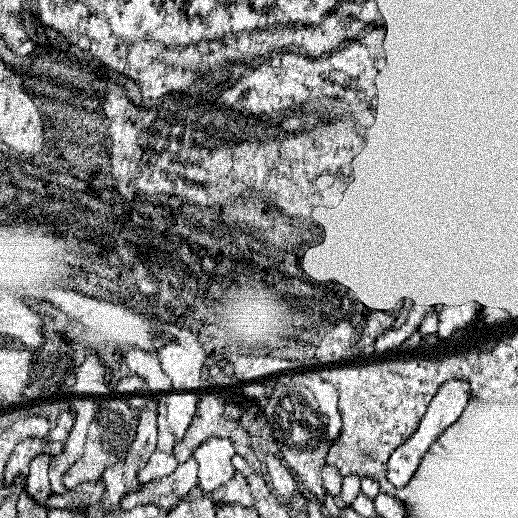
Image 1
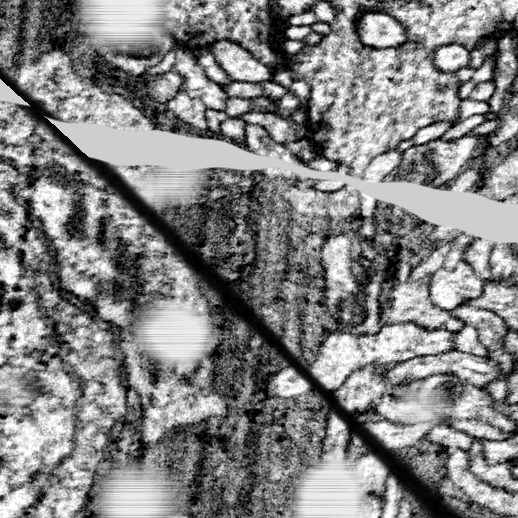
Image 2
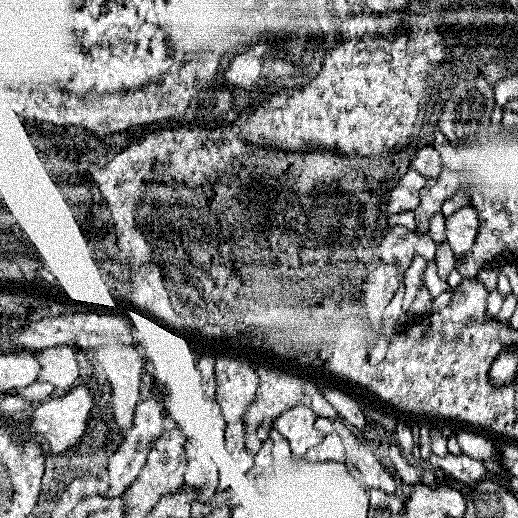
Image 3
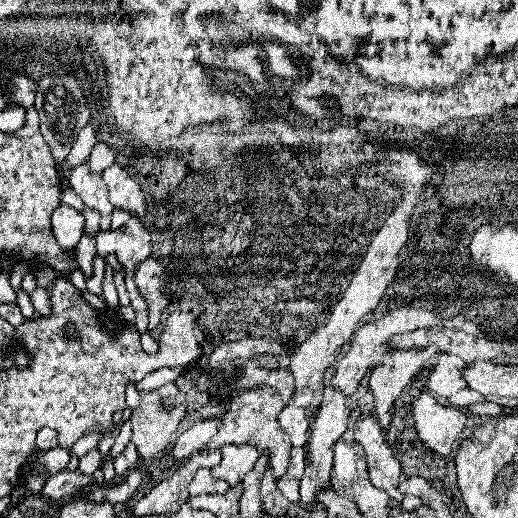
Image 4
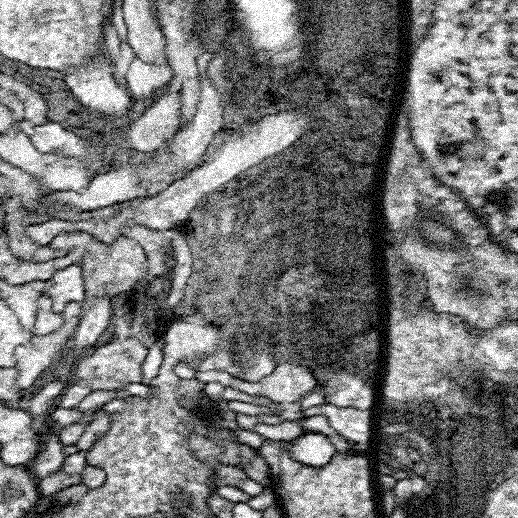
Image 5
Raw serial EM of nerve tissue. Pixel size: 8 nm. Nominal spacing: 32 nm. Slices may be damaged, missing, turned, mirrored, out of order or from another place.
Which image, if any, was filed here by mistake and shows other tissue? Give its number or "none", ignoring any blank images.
none

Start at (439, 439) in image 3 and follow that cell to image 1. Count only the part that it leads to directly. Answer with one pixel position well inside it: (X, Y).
(365, 508)

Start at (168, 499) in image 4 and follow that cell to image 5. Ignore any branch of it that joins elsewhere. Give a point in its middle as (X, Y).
(32, 358)

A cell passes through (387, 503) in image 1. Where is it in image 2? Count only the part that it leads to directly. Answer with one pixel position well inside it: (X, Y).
(484, 73)

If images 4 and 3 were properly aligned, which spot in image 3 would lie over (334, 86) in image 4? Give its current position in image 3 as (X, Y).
(196, 88)

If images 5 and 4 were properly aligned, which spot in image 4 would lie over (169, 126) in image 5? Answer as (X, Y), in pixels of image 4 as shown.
(394, 357)

